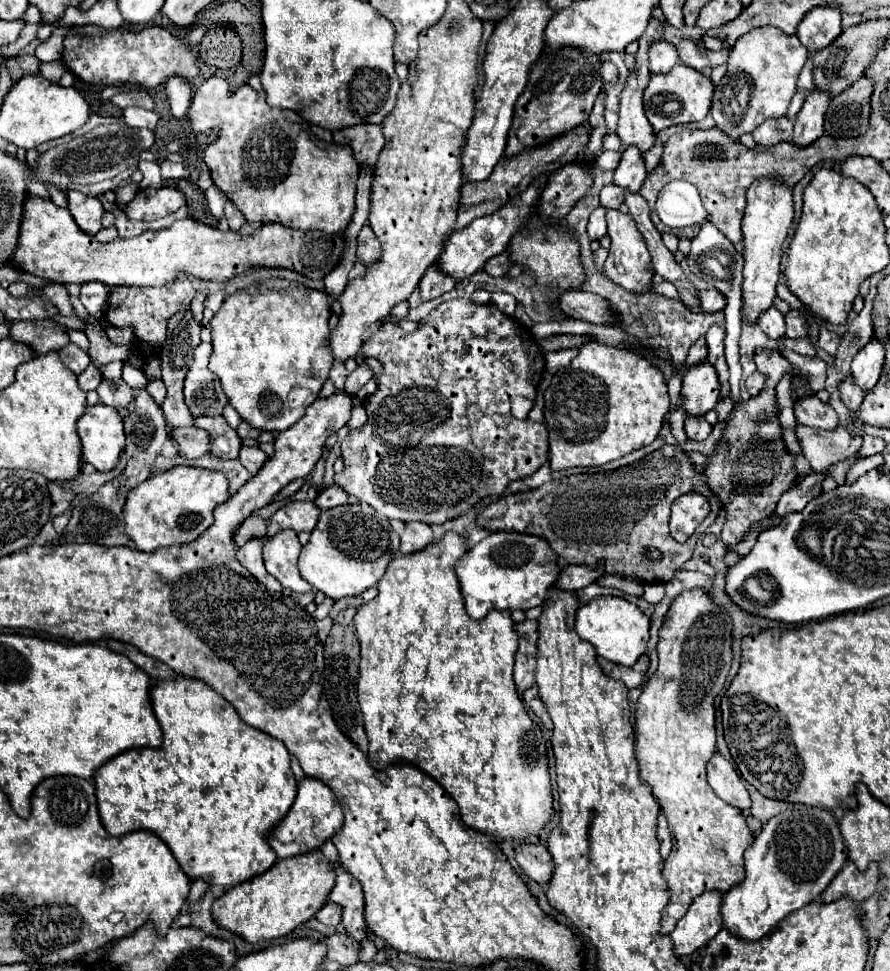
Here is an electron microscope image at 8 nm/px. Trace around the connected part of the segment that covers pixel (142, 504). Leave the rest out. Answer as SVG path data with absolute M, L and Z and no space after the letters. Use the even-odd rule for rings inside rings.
M174 466L162 474L154 474L130 490L124 506L126 534L142 552L152 552L162 546L186 544L196 540L214 522L214 508L228 498L228 480L222 472L194 466Z

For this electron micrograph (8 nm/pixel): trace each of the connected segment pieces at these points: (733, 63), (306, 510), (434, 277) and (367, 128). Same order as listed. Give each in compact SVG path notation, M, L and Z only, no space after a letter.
M754 28L750 36L742 36L738 44L728 54L728 74L720 82L720 86L714 92L712 100L712 118L716 122L716 128L720 128L724 134L728 134L732 140L740 140L742 134L752 134L754 128L758 128L768 118L782 118L786 116L788 104L792 96L796 94L796 78L802 70L802 66L808 60L808 50L802 46L802 42L796 36L782 36L778 28Z
M302 500L302 502L288 502L280 510L276 510L270 518L268 536L276 534L278 530L292 528L294 532L312 532L316 522L320 518L320 508L314 502Z
M430 266L426 270L426 276L422 276L420 280L420 294L422 294L422 300L428 302L428 300L434 300L434 298L440 298L442 294L450 292L454 288L454 280L442 276L442 272L438 274L438 268L436 266Z
M360 124L334 132L336 144L348 144L354 150L354 158L360 166L374 168L380 150L384 148L384 134L380 126Z

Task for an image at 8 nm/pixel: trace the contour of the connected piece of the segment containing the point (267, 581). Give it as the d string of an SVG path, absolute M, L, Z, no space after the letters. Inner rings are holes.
M248 540L240 550L238 550L238 562L256 578L260 580L270 592L282 592L282 584L270 576L264 568L262 560L262 540Z

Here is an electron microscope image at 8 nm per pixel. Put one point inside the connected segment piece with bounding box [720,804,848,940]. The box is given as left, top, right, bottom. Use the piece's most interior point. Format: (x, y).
(795, 857)

